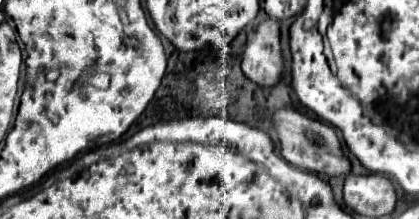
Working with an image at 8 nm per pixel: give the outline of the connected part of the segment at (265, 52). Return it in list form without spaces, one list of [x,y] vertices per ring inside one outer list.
[[[267,18],[259,22],[253,36],[245,42],[241,68],[245,76],[259,86],[273,86],[283,72],[283,56],[279,48],[279,22]]]

